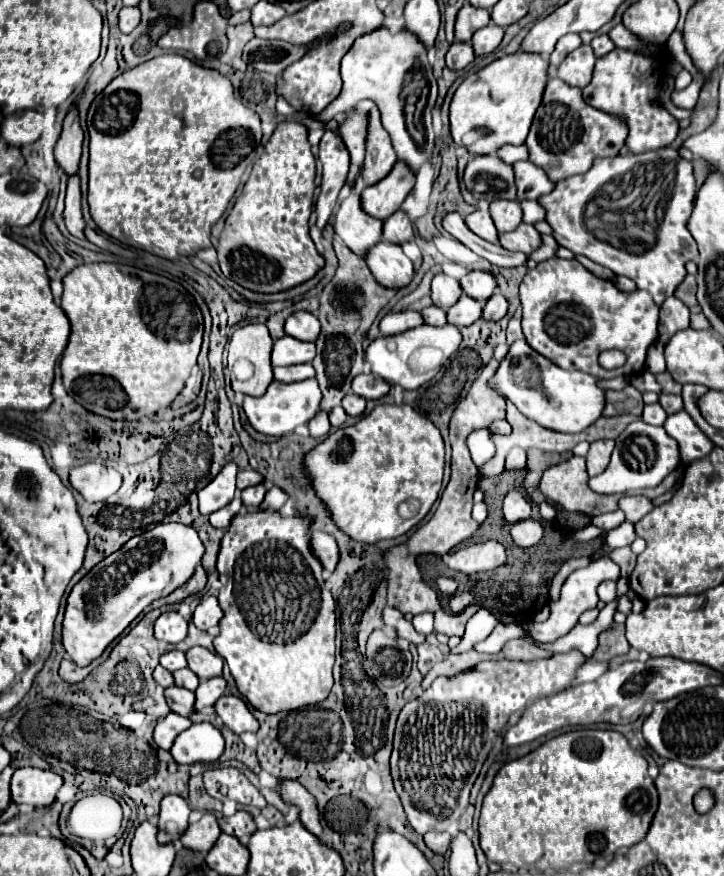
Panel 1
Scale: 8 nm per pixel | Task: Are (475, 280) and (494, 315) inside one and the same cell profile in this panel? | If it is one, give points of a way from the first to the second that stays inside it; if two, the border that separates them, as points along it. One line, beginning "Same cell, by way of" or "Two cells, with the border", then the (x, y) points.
Two cells, with the border (483, 306), (486, 304), (486, 301), (490, 299), (490, 297), (493, 295), (493, 292), (495, 292), (496, 289)

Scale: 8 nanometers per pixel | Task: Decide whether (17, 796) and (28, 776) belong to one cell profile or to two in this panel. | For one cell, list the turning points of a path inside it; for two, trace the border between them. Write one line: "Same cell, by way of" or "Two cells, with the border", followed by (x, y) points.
Same cell, by way of (22, 800)

